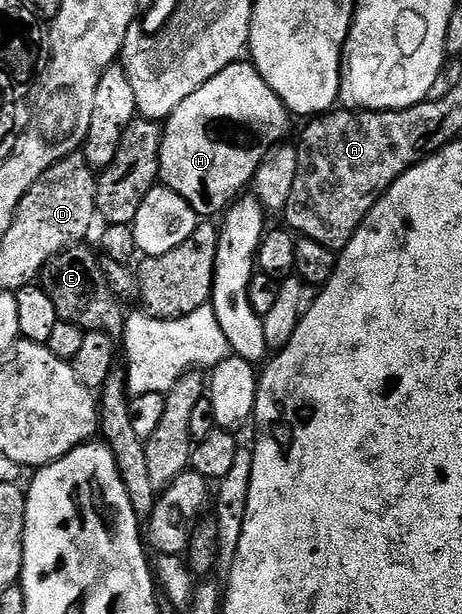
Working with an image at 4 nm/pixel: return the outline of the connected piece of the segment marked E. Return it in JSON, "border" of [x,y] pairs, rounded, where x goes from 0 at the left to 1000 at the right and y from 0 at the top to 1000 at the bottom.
{"border":[[[156,397],[102,425],[89,464],[106,489],[115,489],[115,502],[123,502],[128,523],[167,528],[184,541],[221,541],[258,554],[266,549],[271,505],[236,469],[214,423],[216,415],[203,414],[188,397]]]}

